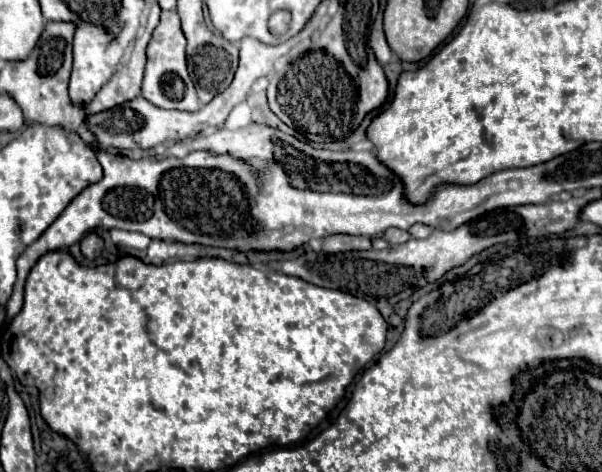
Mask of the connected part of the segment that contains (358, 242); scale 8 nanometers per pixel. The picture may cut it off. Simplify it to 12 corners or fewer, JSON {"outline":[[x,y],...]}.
{"outline":[[323,237],[325,253],[371,249],[369,237]]}

